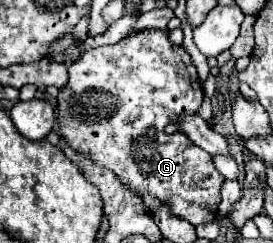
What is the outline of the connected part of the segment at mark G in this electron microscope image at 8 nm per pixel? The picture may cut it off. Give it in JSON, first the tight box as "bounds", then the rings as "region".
{"bounds":[56,28,224,226],"region":[[[168,28],[132,32],[114,46],[86,50],[78,62],[68,66],[68,84],[60,88],[56,102],[60,136],[76,152],[84,152],[98,166],[112,170],[134,194],[156,196],[172,214],[194,226],[214,220],[224,176],[216,170],[212,156],[204,154],[198,146],[192,146],[186,134],[166,134],[164,130],[176,114],[194,114],[204,102],[204,90],[196,74],[196,66],[192,70],[190,54],[182,46],[172,44]]]}

